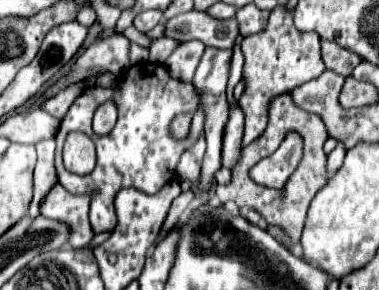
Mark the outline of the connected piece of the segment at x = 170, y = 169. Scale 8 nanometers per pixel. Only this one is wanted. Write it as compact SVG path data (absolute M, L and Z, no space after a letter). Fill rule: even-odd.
M161 64L131 66L125 72L125 78L117 90L93 86L93 88L87 88L73 102L73 106L69 108L69 112L61 120L57 136L55 136L55 142L57 142L55 170L57 170L59 184L67 192L93 194L91 210L89 210L89 222L91 222L91 228L95 234L111 232L115 228L117 216L115 216L115 208L113 208L113 200L121 188L137 188L145 194L155 194L155 192L159 192L159 188L163 188L173 178L179 156L183 154L183 150L193 146L195 140L199 138L199 134L203 132L205 116L203 116L203 112L197 110L197 106L199 106L199 96L195 92L195 88L187 82L179 82L179 80L171 78L167 68ZM107 100L115 100L117 110L119 110L119 118L117 118L115 128L107 136L97 136L91 128L91 120L93 120L97 106L101 106ZM181 112L193 112L193 120L191 120L189 136L185 140L175 140L169 134L169 126L171 126L171 120ZM71 130L85 132L95 144L97 166L93 168L91 174L79 176L79 174L69 172L63 166L61 150L63 150L65 136Z

